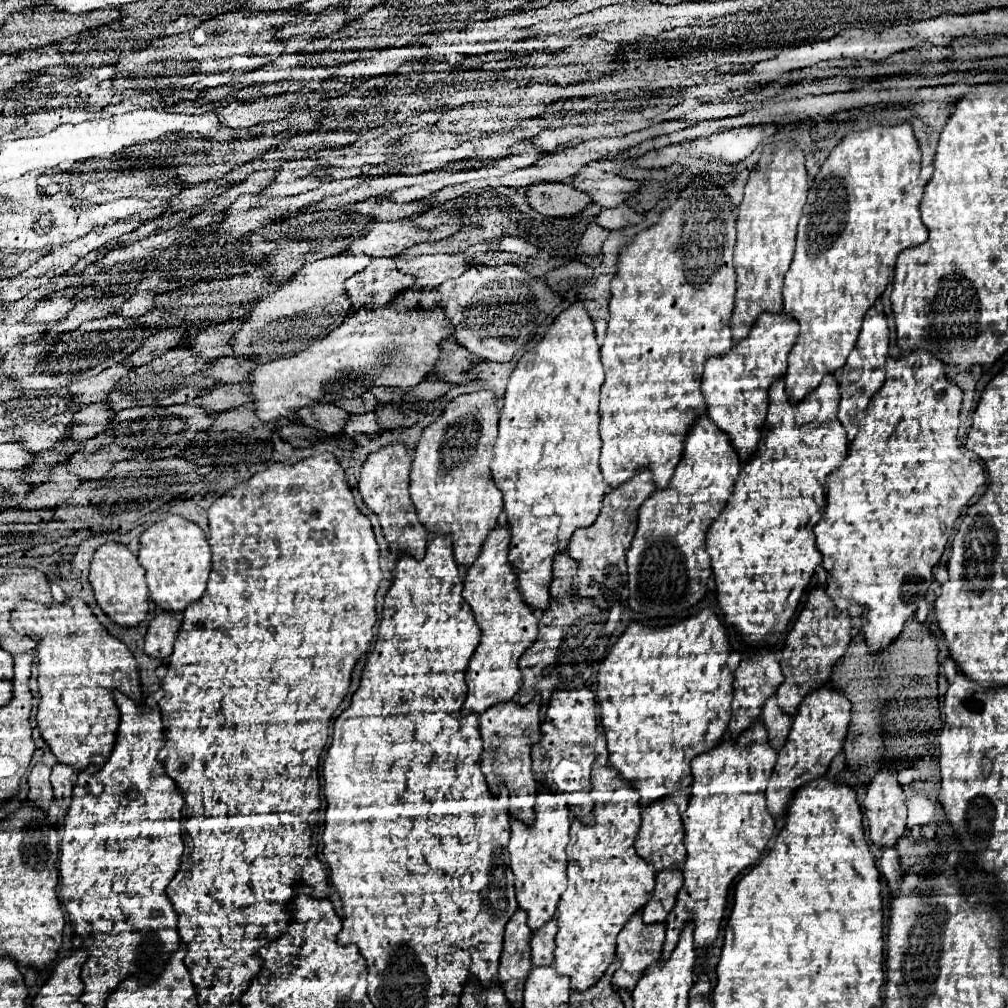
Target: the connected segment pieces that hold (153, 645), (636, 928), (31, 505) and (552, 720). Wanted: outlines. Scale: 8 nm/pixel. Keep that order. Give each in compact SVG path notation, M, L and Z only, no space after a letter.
M161 611L157 613L145 633L145 653L149 657L157 657L165 661L173 653L173 641L177 637L177 631L181 627L181 619L177 619L177 613Z
M637 911L617 935L617 955L621 957L621 967L613 975L613 985L617 989L633 989L645 967L649 967L657 957L661 957L661 947L665 941L665 925L645 925L641 911Z
M56 467L51 472L50 481L31 485L31 491L25 495L27 509L51 509L59 503L68 503L80 482L78 475Z
M555 689L549 701L545 721L541 723L541 741L531 747L533 771L539 783L545 783L553 791L579 791L591 787L591 763L595 761L597 739L597 703L591 689Z

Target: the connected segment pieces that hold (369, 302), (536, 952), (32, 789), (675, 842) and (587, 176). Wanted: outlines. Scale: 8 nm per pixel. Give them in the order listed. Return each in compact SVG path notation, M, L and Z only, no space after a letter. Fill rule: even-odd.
M377 257L369 263L369 269L363 269L345 281L345 291L353 301L353 309L381 307L409 289L413 281L413 275L401 273L395 267L395 259Z
M555 917L551 921L547 921L541 929L533 931L533 937L531 937L531 961L533 961L533 967L553 963L555 933L557 933L557 919Z
M43 761L35 763L29 773L29 799L43 811L49 809L49 803L53 799L53 787L49 783L49 773L51 773L51 767L45 765Z
M681 795L681 797L663 797L663 801L653 801L653 805L641 807L643 825L637 833L635 847L643 859L655 865L655 871L661 871L671 865L681 865L685 861L685 845L683 845L685 827L681 821L681 811L687 809L685 803L689 803L689 797Z
M587 165L581 171L581 175L575 175L571 179L571 185L575 189L585 191L593 199L593 203L597 203L601 207L621 205L631 193L635 193L639 189L637 181L623 179L615 173L605 173L605 171L597 169L595 165Z

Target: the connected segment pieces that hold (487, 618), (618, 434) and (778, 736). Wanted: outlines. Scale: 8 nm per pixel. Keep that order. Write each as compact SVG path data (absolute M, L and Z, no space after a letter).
M493 527L485 545L479 551L479 557L465 573L463 585L463 599L471 605L473 615L481 627L481 643L477 645L469 667L465 671L467 681L467 699L463 711L483 713L487 707L509 701L521 687L521 673L519 673L519 657L523 651L537 639L537 615L531 605L527 605L519 591L519 581L515 575L513 565L509 565L507 551L509 551L511 533L509 527Z
M699 177L695 183L689 183L675 199L675 205L661 211L659 221L651 225L645 231L639 231L629 245L623 245L617 255L617 273L611 279L611 299L609 299L609 325L607 333L601 345L601 361L605 367L605 383L601 387L601 403L599 403L599 433L603 439L601 447L601 471L605 477L605 483L609 487L617 487L623 481L631 479L635 469L651 467L653 469L653 481L657 487L665 487L669 483L669 477L675 471L675 465L681 459L683 453L683 441L685 433L689 431L691 423L701 415L701 409L705 409L705 399L701 393L701 375L705 359L711 355L725 355L729 347L733 345L731 337L731 311L733 311L733 299L735 299L735 265L733 265L733 247L735 247L735 209L731 203L731 197L725 193L725 189L717 183L709 183L707 177Z
M771 697L769 701L765 701L761 721L767 725L767 731L769 731L769 735L771 735L773 747L779 751L779 749L783 747L787 735L789 735L791 717L781 711L781 707L777 705L777 697Z

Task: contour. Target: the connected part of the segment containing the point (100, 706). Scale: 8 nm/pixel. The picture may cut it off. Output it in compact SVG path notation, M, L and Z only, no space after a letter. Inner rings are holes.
M73 597L53 605L25 599L11 613L11 627L37 641L37 681L41 695L37 725L41 737L59 761L73 767L79 765L79 771L91 763L97 767L103 765L111 755L113 737L119 727L119 709L113 701L113 691L117 689L135 701L143 695L133 653L97 621L85 601Z

